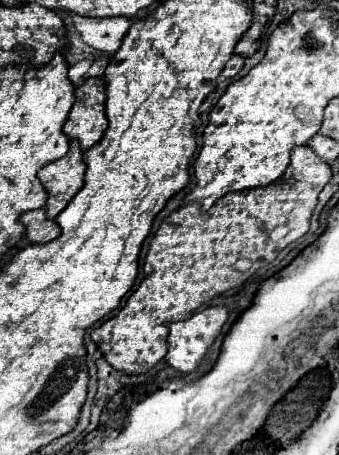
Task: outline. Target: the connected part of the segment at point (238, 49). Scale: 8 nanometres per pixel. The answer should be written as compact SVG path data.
M243 36L235 46L235 54L247 58L247 56L253 56L257 52L257 48L259 48L259 40L251 40L249 36Z

